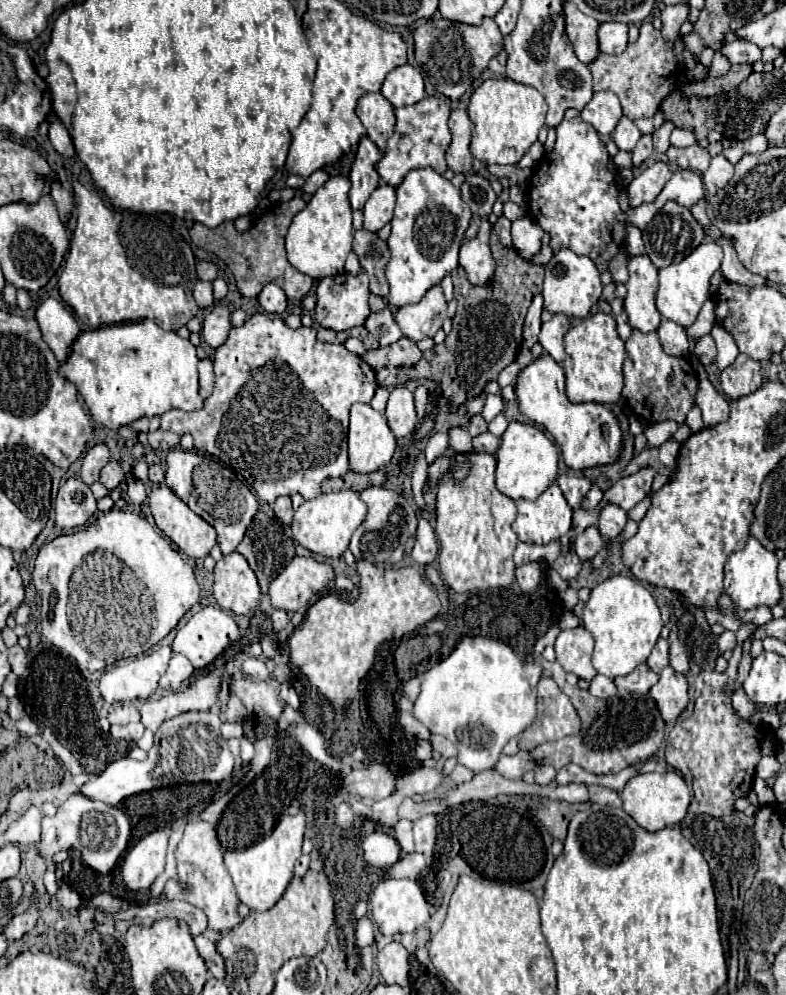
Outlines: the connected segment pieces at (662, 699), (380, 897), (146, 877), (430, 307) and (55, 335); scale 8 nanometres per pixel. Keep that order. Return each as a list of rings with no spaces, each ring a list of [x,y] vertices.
[[[664,667],[660,671],[660,681],[650,689],[650,695],[658,703],[662,719],[676,721],[688,705],[688,681],[672,667]]]
[[[382,879],[376,885],[376,889],[370,897],[370,903],[372,903],[372,919],[384,935],[412,933],[430,919],[424,893],[418,887],[418,883],[412,879]]]
[[[156,829],[142,837],[122,861],[122,879],[128,889],[144,891],[164,871],[168,849],[168,831]]]
[[[434,285],[418,303],[400,307],[394,319],[406,337],[410,337],[412,341],[420,341],[424,337],[434,337],[434,333],[442,327],[440,313],[446,313],[446,307],[448,303],[444,299],[442,287]]]
[[[48,297],[36,307],[34,319],[38,321],[42,339],[48,343],[56,359],[66,359],[66,355],[70,353],[70,343],[74,341],[74,335],[78,335],[80,331],[74,315],[60,301]]]

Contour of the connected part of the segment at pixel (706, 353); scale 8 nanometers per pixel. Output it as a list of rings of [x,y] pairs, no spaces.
[[[712,335],[700,337],[700,339],[696,341],[694,353],[696,353],[696,357],[702,361],[702,365],[708,367],[708,365],[714,361],[714,357],[716,357],[716,343],[714,343]]]

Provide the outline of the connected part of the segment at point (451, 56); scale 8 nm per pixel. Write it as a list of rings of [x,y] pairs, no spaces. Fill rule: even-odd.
[[[486,17],[482,25],[464,25],[448,19],[428,19],[414,31],[416,63],[428,75],[432,87],[448,99],[458,99],[472,85],[474,79],[488,67],[488,61],[496,57],[504,47],[502,33],[492,17]]]

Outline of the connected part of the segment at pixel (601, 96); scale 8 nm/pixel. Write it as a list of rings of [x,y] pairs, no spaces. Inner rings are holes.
[[[596,91],[590,103],[580,111],[580,117],[600,135],[612,135],[618,119],[622,117],[622,107],[612,91]]]

